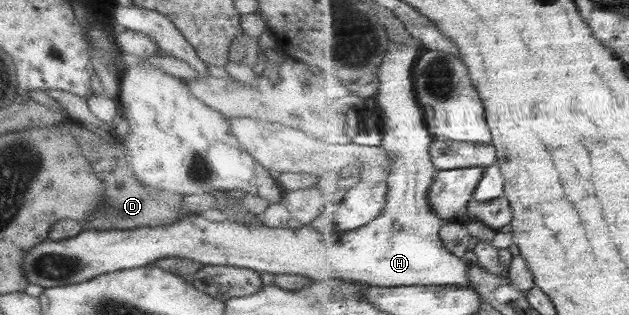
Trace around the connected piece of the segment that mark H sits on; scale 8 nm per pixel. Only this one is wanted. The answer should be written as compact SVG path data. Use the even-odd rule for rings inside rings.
M419 42L416 44L389 45L380 75L380 90L374 97L381 109L379 130L383 139L382 149L388 153L390 159L390 178L388 178L388 195L386 207L382 215L368 225L352 231L318 231L313 227L292 224L286 228L273 228L262 226L244 226L238 221L226 219L223 222L206 220L203 214L190 214L185 220L174 223L154 226L139 227L129 230L95 230L83 229L68 239L54 241L44 239L42 243L32 247L22 261L21 269L26 282L39 287L57 287L71 285L72 283L86 282L95 276L120 271L120 269L133 269L145 267L158 259L166 257L185 258L187 261L205 265L228 265L232 268L246 268L258 273L302 275L311 281L344 279L360 284L379 287L412 287L412 286L438 286L438 287L469 287L469 268L461 256L454 255L442 241L440 230L446 223L442 220L432 204L429 195L435 175L439 172L434 165L431 155L431 145L434 135L427 127L425 112L417 99L413 69L416 65Z

